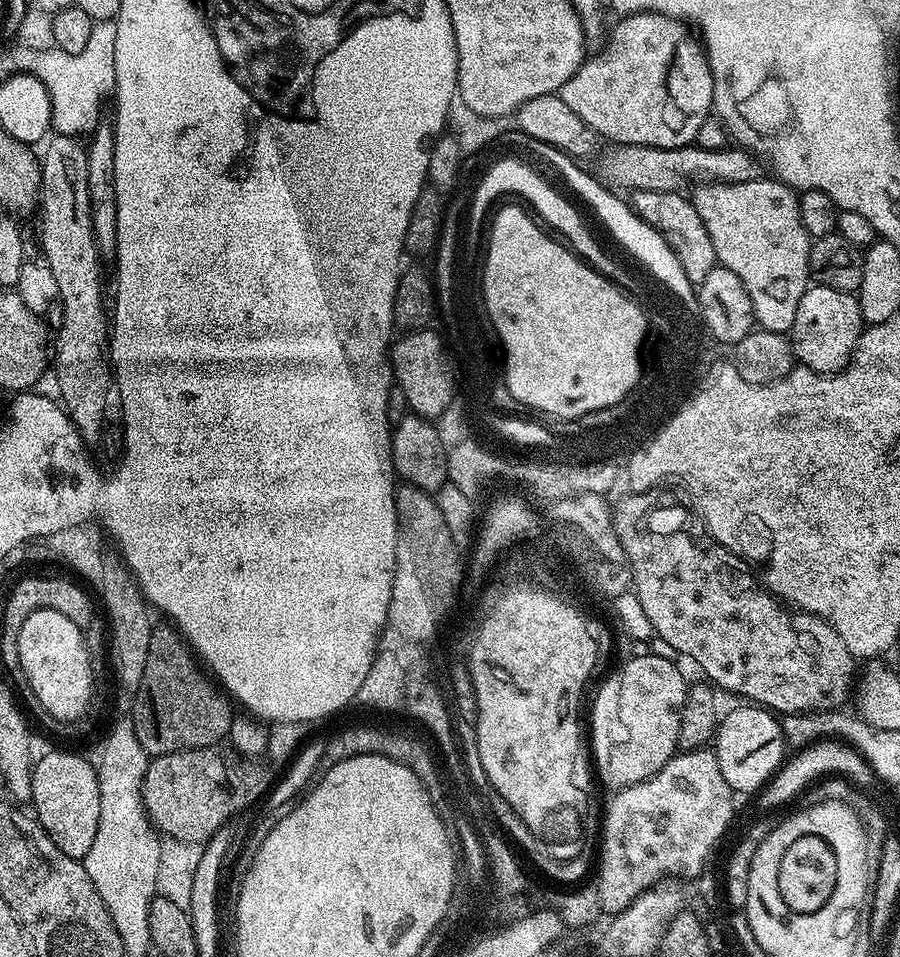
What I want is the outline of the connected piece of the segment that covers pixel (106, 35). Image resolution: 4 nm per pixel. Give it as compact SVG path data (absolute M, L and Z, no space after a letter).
M115 19L95 21L91 28L89 44L81 54L67 54L57 48L33 53L31 73L41 80L51 100L51 127L57 135L80 136L91 133L102 118L102 96L115 89L114 47L117 41Z

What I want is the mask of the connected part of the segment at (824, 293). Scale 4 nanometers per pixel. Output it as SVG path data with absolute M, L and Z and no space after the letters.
M816 284L804 291L802 302L798 302L798 314L794 314L790 333L792 351L803 367L825 374L840 372L851 364L852 351L864 327L860 301L853 293Z

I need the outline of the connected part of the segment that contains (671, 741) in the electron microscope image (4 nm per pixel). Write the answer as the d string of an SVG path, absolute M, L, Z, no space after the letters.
M636 656L624 664L621 672L608 676L604 685L596 692L596 701L592 704L592 754L594 772L606 787L611 790L629 788L638 782L648 780L671 756L678 751L678 722L684 705L684 695L688 684L684 676L664 656Z

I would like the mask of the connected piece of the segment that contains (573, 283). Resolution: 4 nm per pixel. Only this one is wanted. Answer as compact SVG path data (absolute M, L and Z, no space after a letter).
M511 202L505 204L505 208L497 207L495 209L490 220L490 231L487 233L487 236L489 235L488 257L484 260L484 299L482 299L484 311L492 319L495 330L498 330L499 338L502 338L504 348L502 359L503 387L508 387L509 394L518 403L525 404L528 408L537 408L538 411L545 412L548 418L555 418L556 420L576 420L591 412L614 407L619 402L623 388L626 387L630 378L634 378L633 344L636 341L637 315L633 307L628 304L629 297L627 295L620 296L619 290L616 289L619 287L614 286L613 281L601 276L595 268L586 264L576 252L569 250L559 239L549 235L520 205Z

